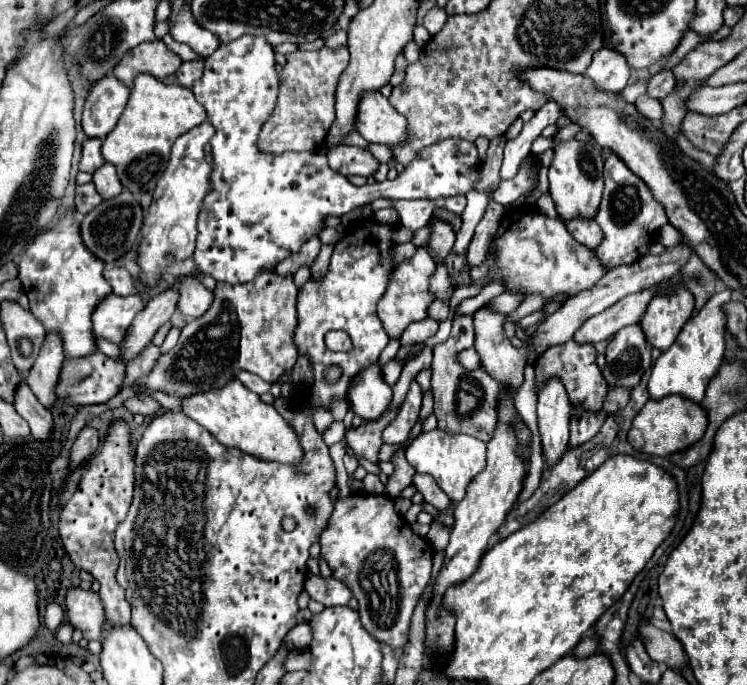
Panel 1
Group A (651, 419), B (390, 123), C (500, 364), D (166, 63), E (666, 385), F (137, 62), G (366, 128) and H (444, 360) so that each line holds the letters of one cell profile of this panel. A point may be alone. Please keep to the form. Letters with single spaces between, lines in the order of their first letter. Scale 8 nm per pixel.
A
B G
C
D F
E
H

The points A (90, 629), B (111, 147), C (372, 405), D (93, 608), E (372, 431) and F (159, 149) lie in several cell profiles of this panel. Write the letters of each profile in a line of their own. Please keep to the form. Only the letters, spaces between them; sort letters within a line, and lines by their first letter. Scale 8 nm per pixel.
A D
B F
C
E

